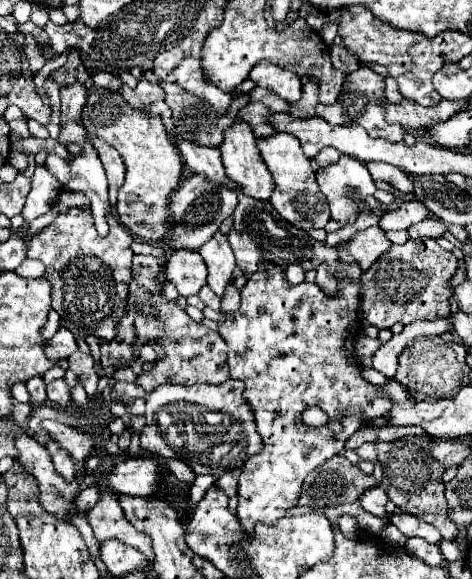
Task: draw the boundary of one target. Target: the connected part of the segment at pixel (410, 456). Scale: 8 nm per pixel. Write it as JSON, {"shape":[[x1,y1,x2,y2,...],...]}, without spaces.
{"shape":[[408,436,406,440,396,440,396,442,376,442,376,452,380,464,388,466,390,464,390,500,402,508,408,514,414,514,428,524,436,526,442,532,444,540,454,540,456,538,456,524,450,522,448,518,448,508,446,508,446,498,444,498,444,484,442,484,442,466,430,456,430,446,432,442]]}

